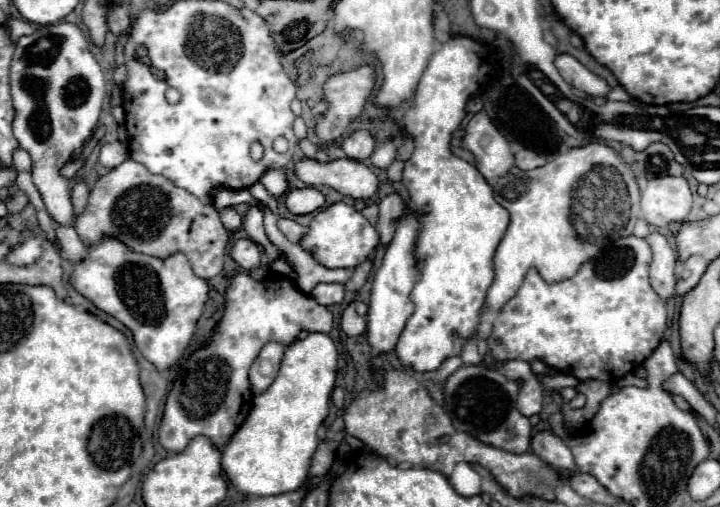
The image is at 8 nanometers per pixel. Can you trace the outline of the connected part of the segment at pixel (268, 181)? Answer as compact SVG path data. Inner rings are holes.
M281 168L281 170L267 170L267 172L261 176L259 182L261 182L261 184L267 188L267 192L273 194L275 198L281 196L281 194L285 194L285 192L289 190L287 176L285 176L285 170L283 170L283 168Z

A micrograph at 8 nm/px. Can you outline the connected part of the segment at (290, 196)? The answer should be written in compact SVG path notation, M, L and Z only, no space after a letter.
M291 188L285 194L285 206L291 214L305 216L325 206L325 196L317 188Z

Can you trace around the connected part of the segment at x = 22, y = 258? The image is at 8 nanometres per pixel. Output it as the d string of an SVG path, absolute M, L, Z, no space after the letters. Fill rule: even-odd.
M31 236L23 244L15 246L9 252L7 260L11 264L17 264L17 266L27 266L27 264L33 264L39 256L41 256L41 238L39 236Z

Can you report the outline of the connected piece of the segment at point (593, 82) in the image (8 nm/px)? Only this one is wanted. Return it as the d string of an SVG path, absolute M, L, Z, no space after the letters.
M557 54L555 66L559 74L563 74L563 80L571 84L573 88L589 94L589 96L605 96L609 92L609 86L605 80L599 80L593 72L589 72L577 58L569 54Z

